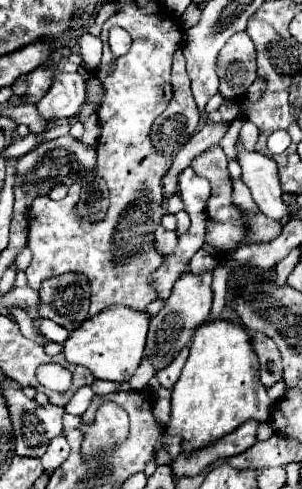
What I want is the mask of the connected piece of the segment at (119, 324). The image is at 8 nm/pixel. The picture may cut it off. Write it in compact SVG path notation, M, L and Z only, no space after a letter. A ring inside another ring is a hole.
M108 308L98 316L88 318L80 328L72 330L64 342L64 354L70 364L80 364L88 368L94 378L126 382L136 372L140 360L144 358L148 316L144 312L134 312L130 308Z

